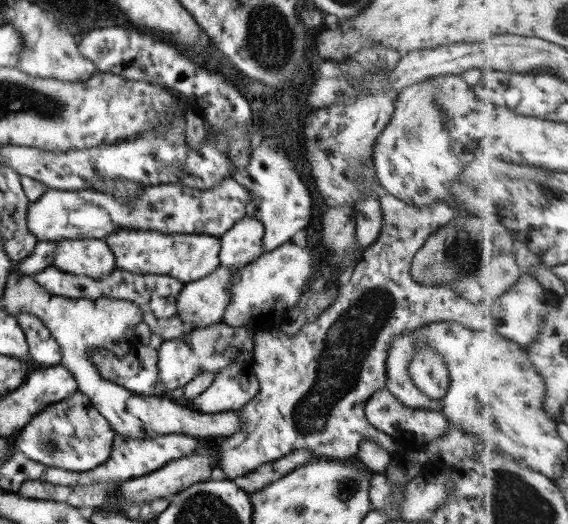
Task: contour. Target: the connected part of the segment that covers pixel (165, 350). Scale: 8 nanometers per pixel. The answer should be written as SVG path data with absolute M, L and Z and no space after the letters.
M220 322L206 327L198 327L176 339L164 340L157 350L160 383L170 393L178 387L183 388L202 372L217 374L222 371L222 368L236 361L251 364L254 357L254 333L255 330L250 327L247 327L247 331L244 333L244 327L232 328Z

